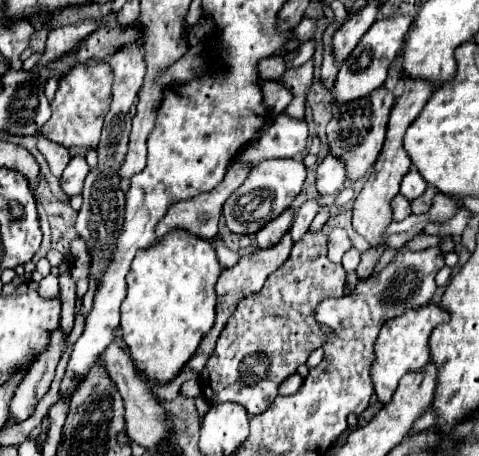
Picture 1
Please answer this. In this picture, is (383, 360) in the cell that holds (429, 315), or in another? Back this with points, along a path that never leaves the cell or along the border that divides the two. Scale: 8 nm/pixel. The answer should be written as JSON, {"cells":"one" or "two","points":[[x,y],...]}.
{"cells":"one","points":[[401,337]]}

